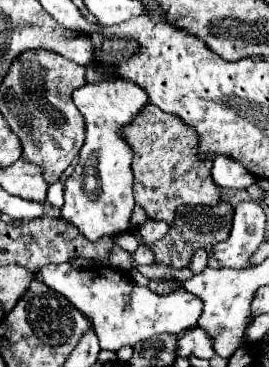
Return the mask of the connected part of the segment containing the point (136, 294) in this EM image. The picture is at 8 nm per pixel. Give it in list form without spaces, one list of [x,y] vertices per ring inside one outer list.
[[[48,264],[39,272],[39,278],[52,290],[66,296],[84,316],[90,318],[98,334],[100,346],[106,350],[118,350],[124,344],[138,344],[158,334],[182,334],[196,326],[202,314],[202,300],[184,290],[158,296],[146,286],[138,286],[126,272],[116,272],[106,266],[92,266],[84,270],[72,270],[70,264]]]

